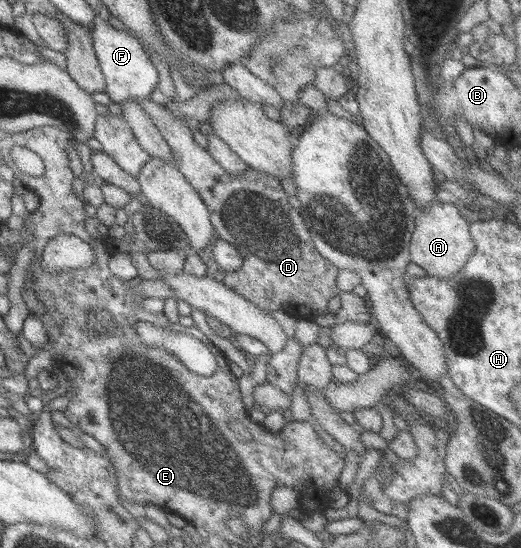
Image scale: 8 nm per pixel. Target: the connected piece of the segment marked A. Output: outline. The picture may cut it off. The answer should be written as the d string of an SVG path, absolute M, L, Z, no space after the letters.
M431 202L428 206L418 208L414 217L413 232L410 236L409 261L420 266L427 276L448 278L463 269L468 257L475 251L475 244L468 234L469 224L459 213L459 207L446 202Z

